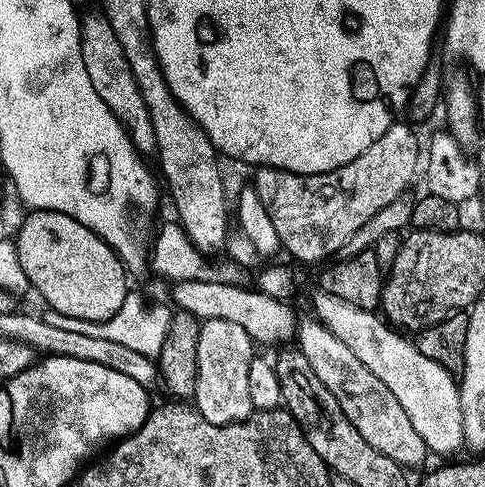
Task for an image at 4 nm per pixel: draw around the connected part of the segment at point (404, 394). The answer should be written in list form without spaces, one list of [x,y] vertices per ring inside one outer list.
[[[325,292],[314,302],[315,317],[320,324],[330,331],[331,334],[343,340],[344,344],[351,349],[352,354],[366,368],[384,384],[386,388],[397,398],[398,406],[404,408],[409,423],[412,424],[417,439],[421,440],[436,454],[450,456],[465,449],[465,440],[456,440],[456,418],[463,416],[461,410],[461,394],[457,379],[436,360],[420,352],[410,341],[406,340],[399,331],[392,329],[389,333],[383,333],[385,323],[378,320],[373,311],[366,311],[352,305],[350,302],[340,300]]]

